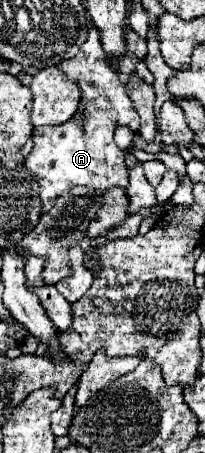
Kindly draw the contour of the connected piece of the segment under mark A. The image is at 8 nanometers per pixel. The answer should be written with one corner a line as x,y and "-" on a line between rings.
92,24
88,26
88,40
80,48
80,52
72,60
62,60
56,66
70,80
74,78
78,82
82,100
78,112
68,122
60,126
34,128
34,150
24,160
24,166
38,180
42,212
48,212
62,192
68,192
76,186
92,190
108,190
112,186
126,188
130,178
122,150
114,144
102,146
102,142
114,142
112,132
116,126
140,126
140,116
126,94
120,72
112,66
110,56
102,50
100,34

